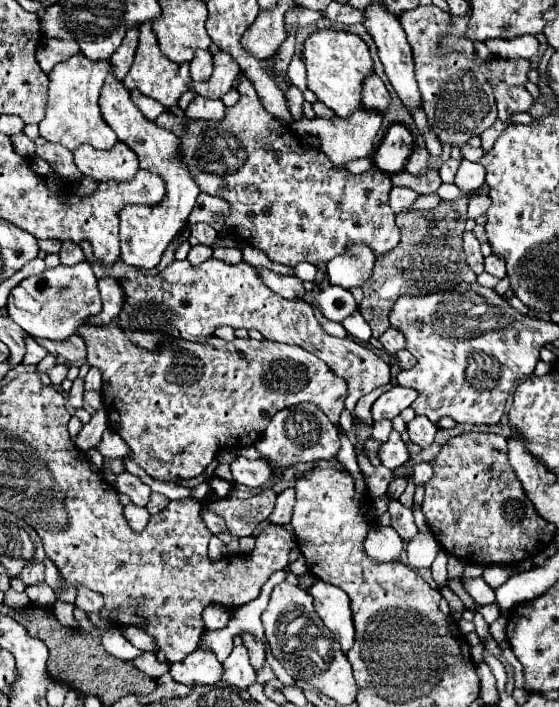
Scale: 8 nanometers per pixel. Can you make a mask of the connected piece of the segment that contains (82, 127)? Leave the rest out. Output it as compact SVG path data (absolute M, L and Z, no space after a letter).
M73 55L69 61L59 63L49 73L49 103L43 121L39 123L39 133L51 143L59 143L69 151L77 145L91 145L95 149L109 151L119 143L117 135L103 121L99 111L99 91L109 73L107 61L89 61L85 55Z

